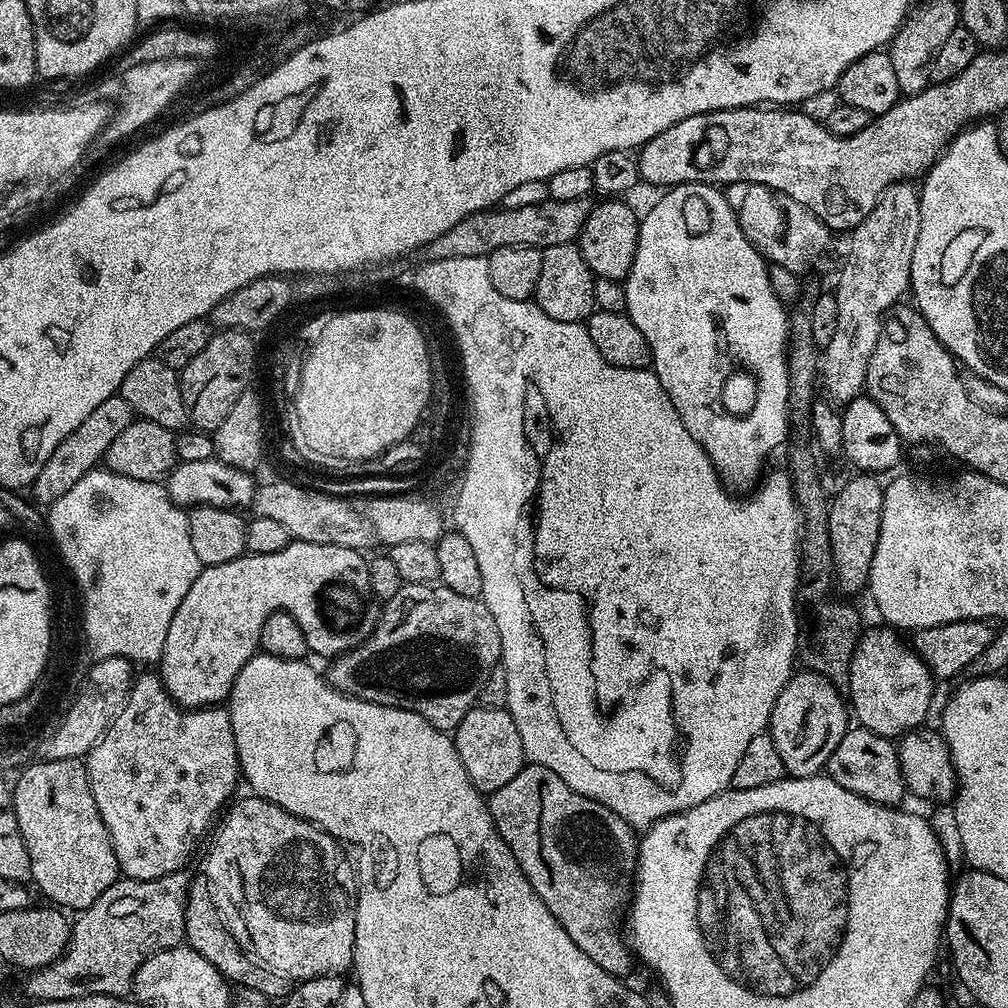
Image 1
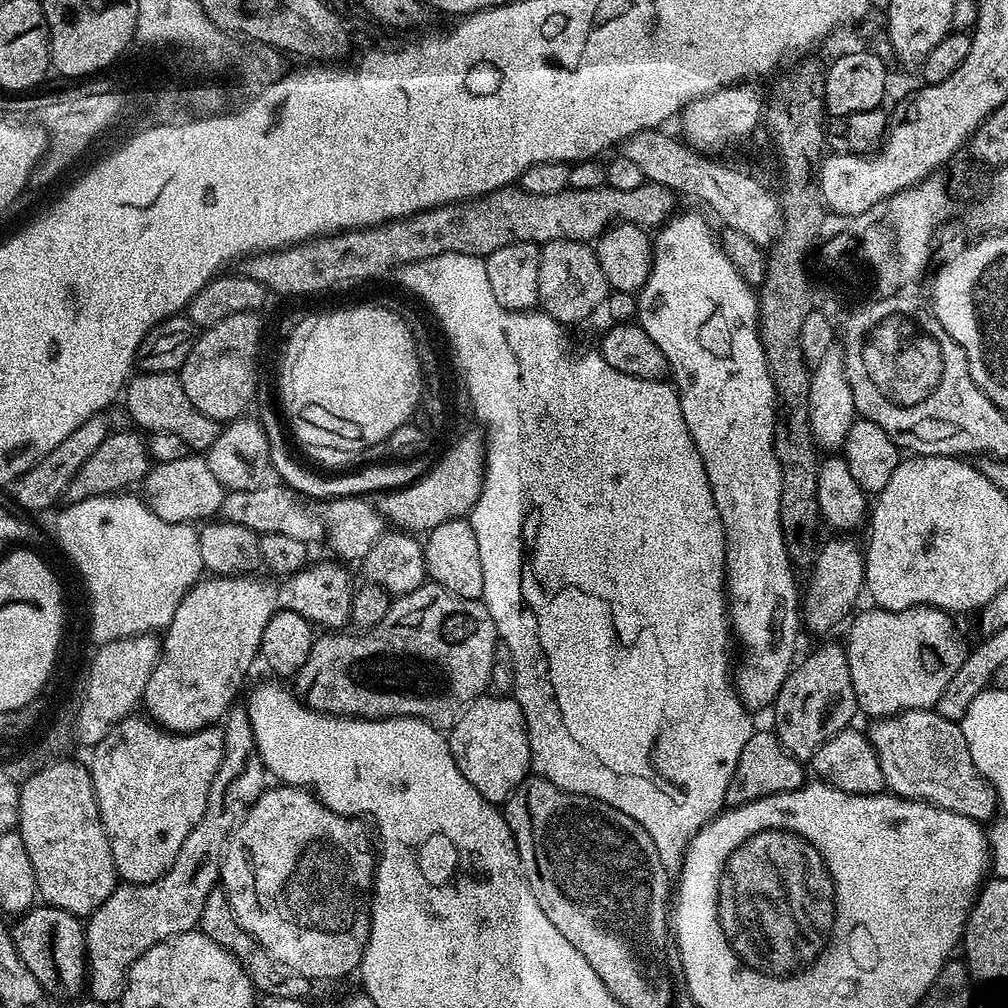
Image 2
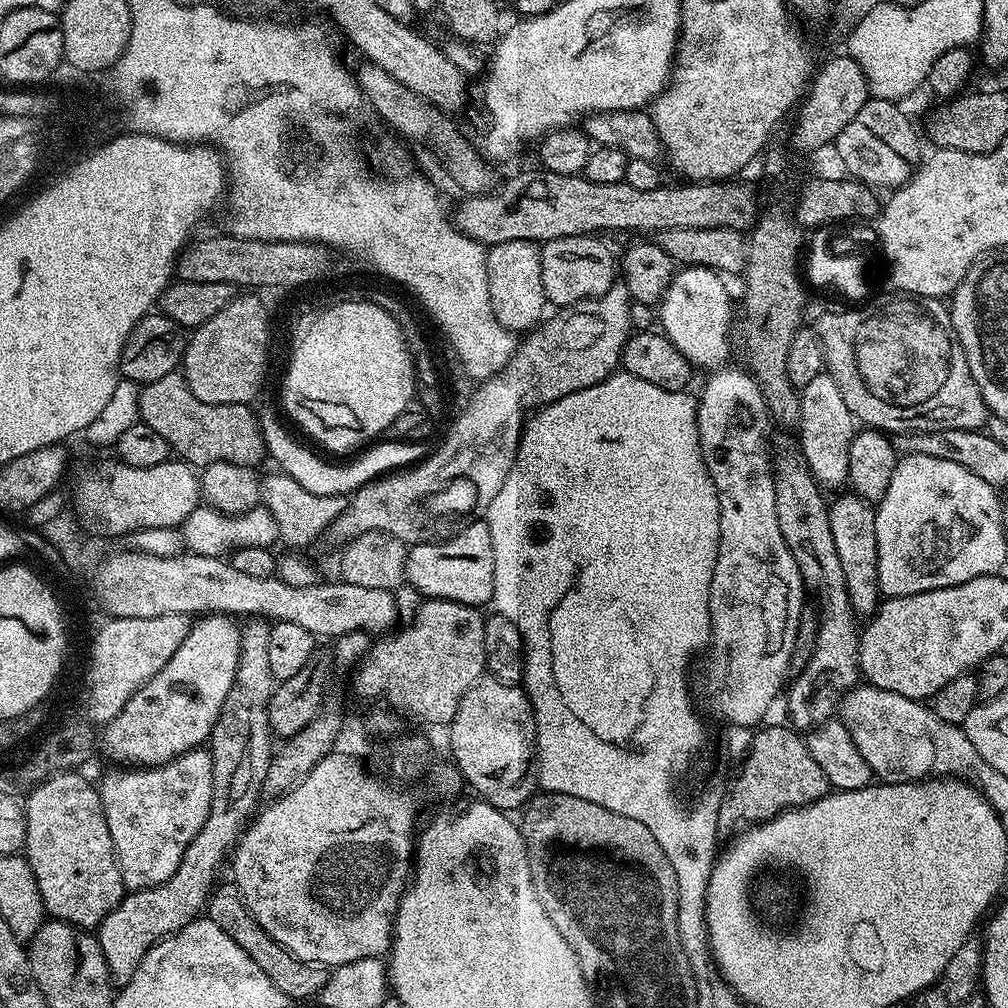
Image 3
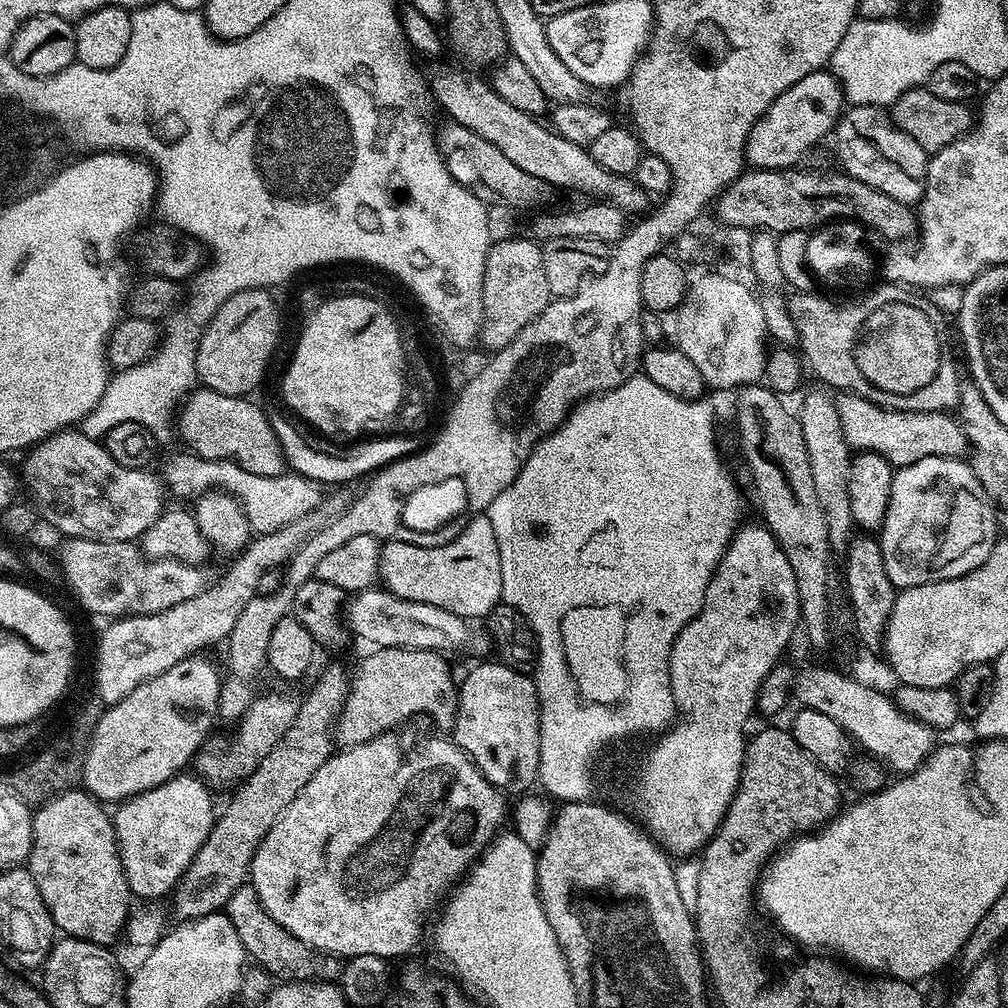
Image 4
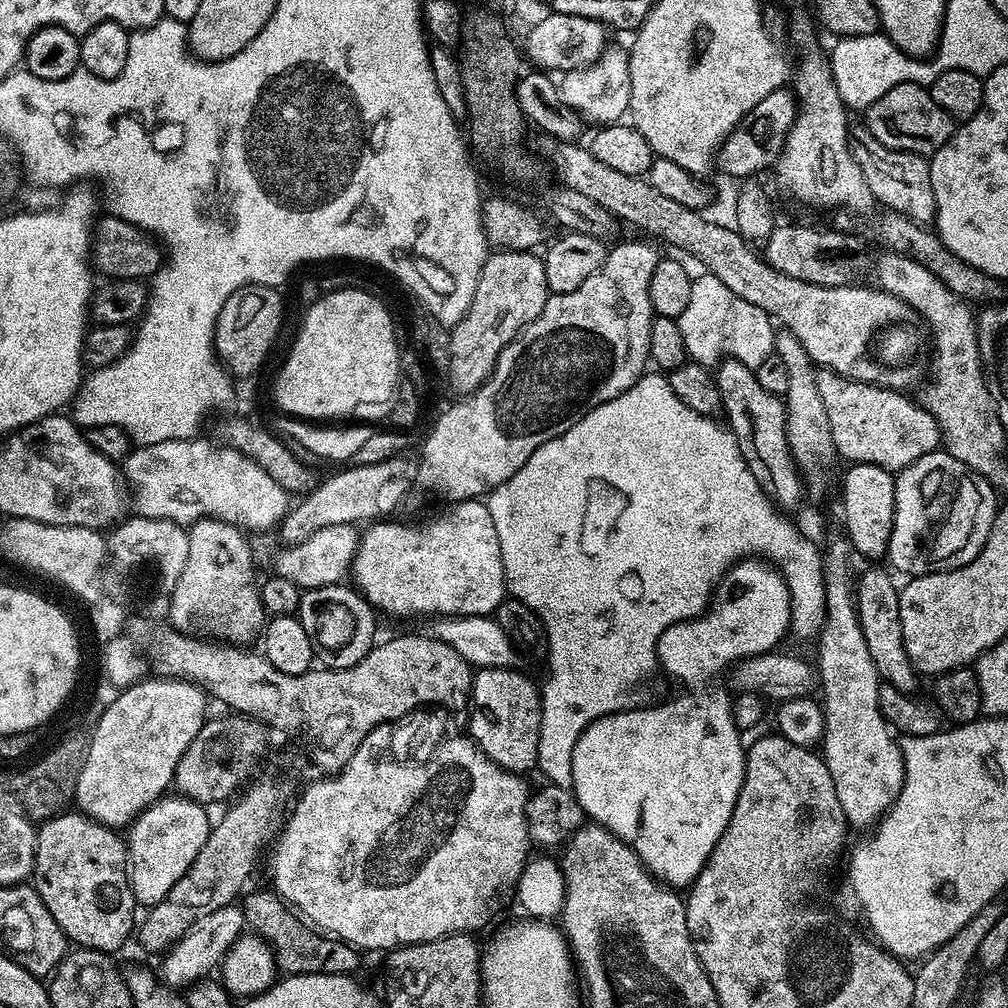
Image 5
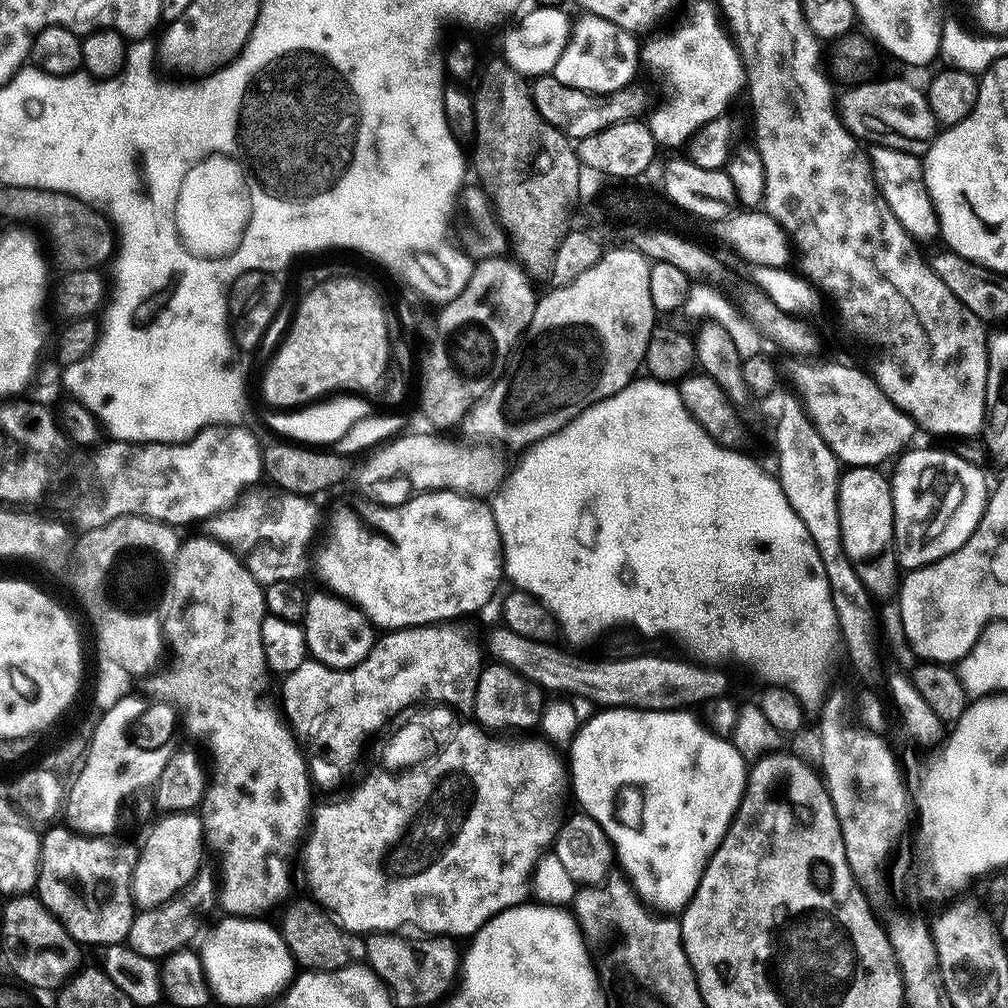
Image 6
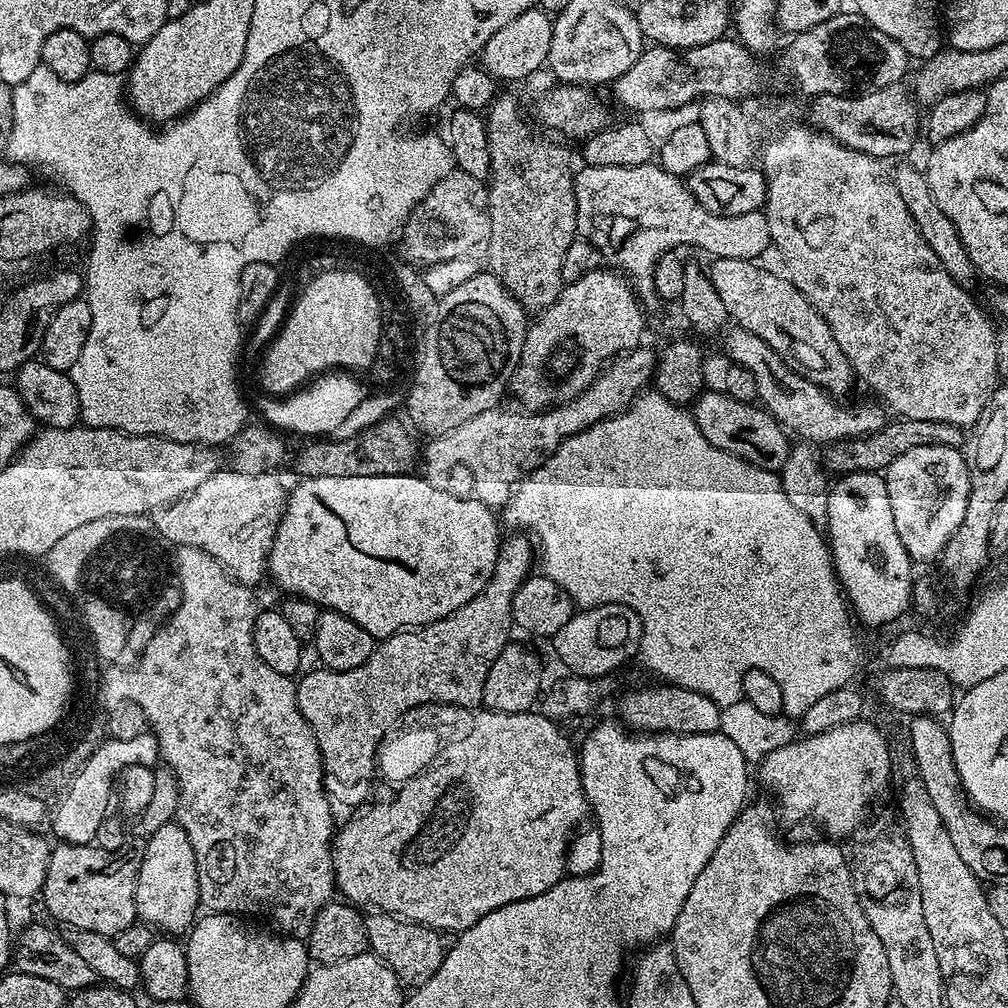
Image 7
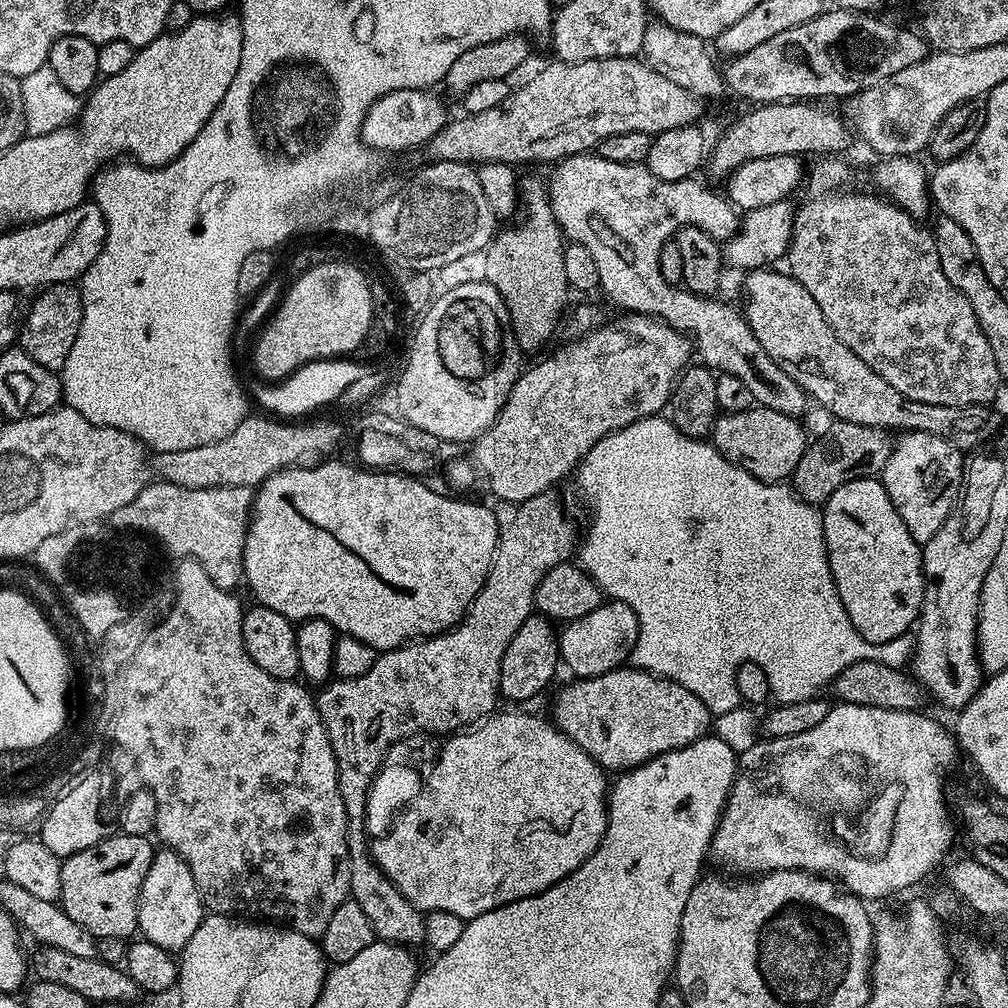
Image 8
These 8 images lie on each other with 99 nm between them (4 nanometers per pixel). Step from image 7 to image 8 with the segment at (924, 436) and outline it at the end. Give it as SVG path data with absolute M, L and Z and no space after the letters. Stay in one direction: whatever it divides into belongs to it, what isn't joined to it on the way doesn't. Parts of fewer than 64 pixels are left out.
M836 422L824 432L824 440L809 443L802 454L802 462L792 471L791 487L797 496L813 506L822 506L842 486L851 480L876 478L881 475L894 447L889 429L862 426L854 422Z

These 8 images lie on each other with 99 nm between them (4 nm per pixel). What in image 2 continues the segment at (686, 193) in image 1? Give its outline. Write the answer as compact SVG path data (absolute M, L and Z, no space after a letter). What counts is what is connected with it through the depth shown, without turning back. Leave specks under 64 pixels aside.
M680 212L664 221L655 233L652 241L652 269L648 272L646 282L640 287L636 296L636 317L642 330L650 334L650 338L658 345L658 350L666 354L666 362L670 373L670 380L680 393L682 418L686 422L686 430L702 458L702 466L706 470L706 478L710 482L710 490L714 494L716 509L724 527L724 575L726 577L726 592L728 597L728 619L731 631L740 639L740 665L734 668L734 687L740 695L740 701L745 708L757 710L767 709L775 704L778 690L782 690L784 680L794 667L792 655L796 652L796 631L802 628L802 612L798 607L798 584L792 559L788 557L788 545L784 542L784 528L780 525L780 499L782 498L782 470L774 450L774 426L776 425L776 391L772 375L766 362L766 354L762 350L760 341L760 305L753 286L744 280L743 274L734 266L725 252L724 245L718 239L717 233L696 212Z

